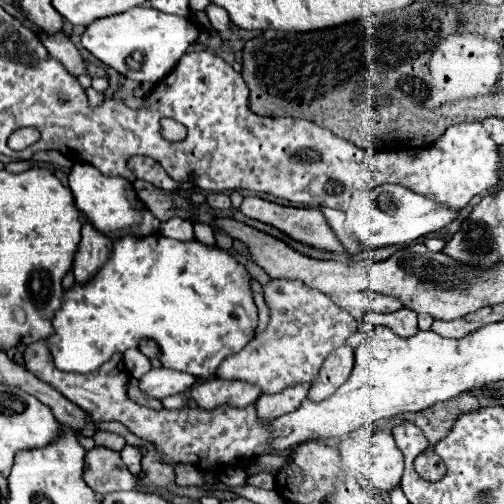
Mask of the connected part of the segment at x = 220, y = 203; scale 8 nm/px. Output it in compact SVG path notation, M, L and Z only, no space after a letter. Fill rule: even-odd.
M210 193L208 205L214 209L230 209L230 197L226 193Z

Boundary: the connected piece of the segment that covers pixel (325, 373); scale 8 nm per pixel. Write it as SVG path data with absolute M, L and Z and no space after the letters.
M342 345L340 349L332 351L324 365L320 367L320 373L310 387L308 399L310 401L322 401L328 399L342 383L348 381L354 367L354 349L350 345Z

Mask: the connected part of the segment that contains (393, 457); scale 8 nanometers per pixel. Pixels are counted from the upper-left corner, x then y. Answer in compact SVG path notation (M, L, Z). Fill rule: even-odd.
M358 429L354 433L348 433L348 437L342 437L336 443L336 447L341 451L346 474L345 481L346 477L354 477L356 483L362 489L366 489L374 499L376 499L375 494L390 493L394 487L400 485L402 471L404 471L404 457L390 433L384 433L384 431L370 433L368 429Z

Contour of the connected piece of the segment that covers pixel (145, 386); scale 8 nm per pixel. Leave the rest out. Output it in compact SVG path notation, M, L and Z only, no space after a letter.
M150 369L140 379L140 389L148 393L150 397L164 399L168 395L176 393L188 393L190 387L196 383L196 377L180 371L168 371L168 369Z

